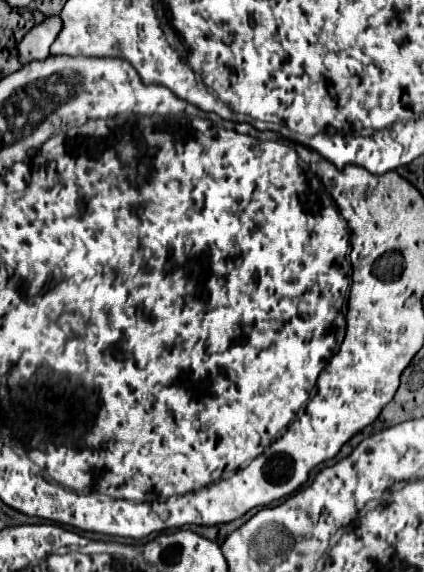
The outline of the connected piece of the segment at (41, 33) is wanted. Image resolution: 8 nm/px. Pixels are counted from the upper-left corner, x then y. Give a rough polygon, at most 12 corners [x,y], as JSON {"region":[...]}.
{"region":[[60,17],[34,25],[18,45],[20,65],[42,61],[60,33]]}

